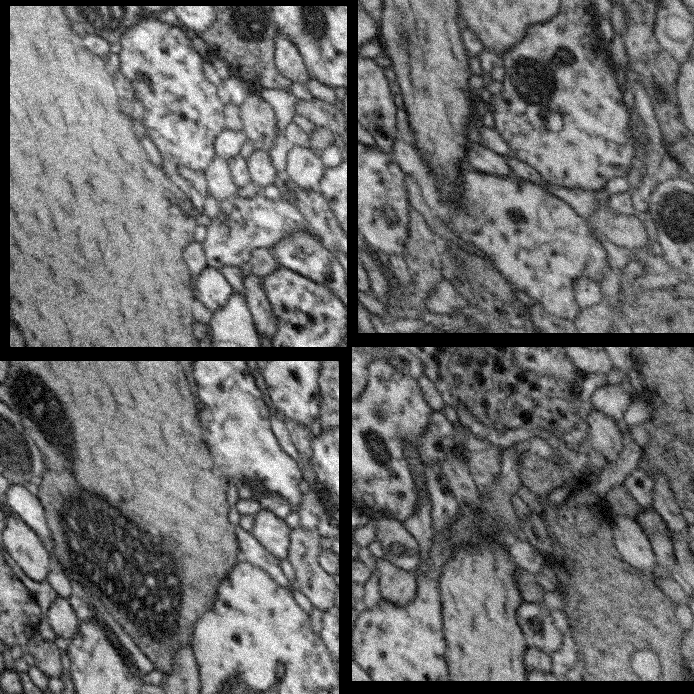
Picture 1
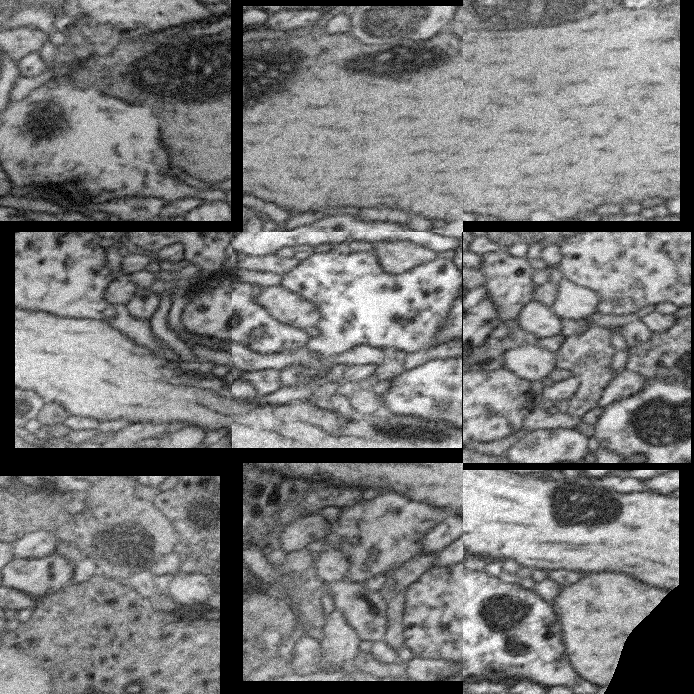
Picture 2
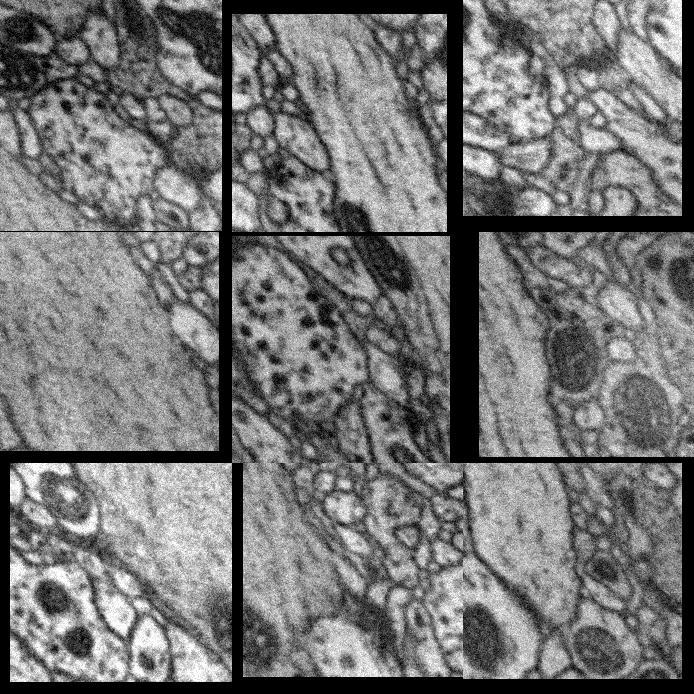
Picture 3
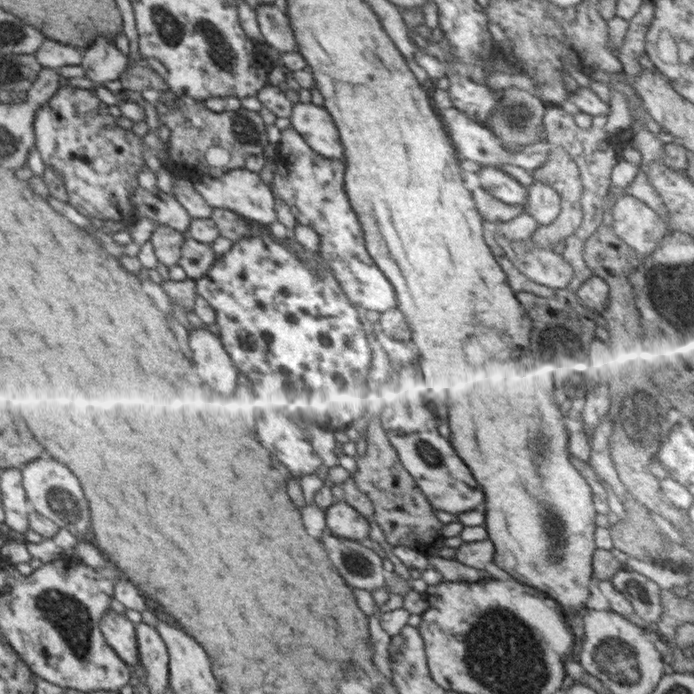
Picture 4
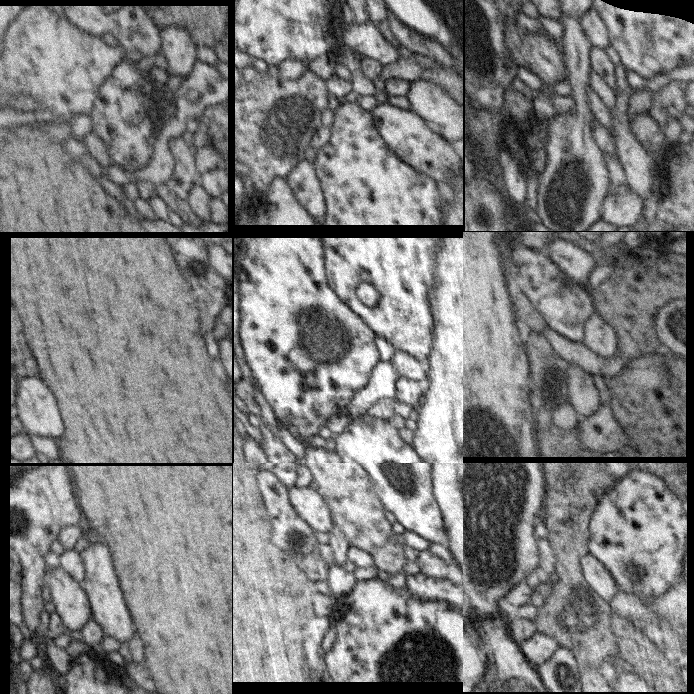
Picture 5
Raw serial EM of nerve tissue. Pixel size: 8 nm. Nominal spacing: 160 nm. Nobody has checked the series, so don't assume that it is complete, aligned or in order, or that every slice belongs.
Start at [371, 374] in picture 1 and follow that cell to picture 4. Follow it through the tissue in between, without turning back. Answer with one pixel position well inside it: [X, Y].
[440, 473]

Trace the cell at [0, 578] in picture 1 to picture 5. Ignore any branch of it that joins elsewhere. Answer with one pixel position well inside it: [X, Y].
[27, 513]

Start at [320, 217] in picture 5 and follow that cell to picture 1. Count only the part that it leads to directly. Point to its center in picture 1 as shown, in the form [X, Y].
[303, 165]

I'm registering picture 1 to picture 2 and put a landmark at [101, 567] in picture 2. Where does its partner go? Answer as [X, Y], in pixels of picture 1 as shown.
[630, 476]

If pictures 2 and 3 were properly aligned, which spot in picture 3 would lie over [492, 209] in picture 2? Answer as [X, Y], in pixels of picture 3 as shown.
[139, 277]

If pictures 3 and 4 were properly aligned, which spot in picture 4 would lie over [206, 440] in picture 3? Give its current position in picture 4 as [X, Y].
[226, 451]

